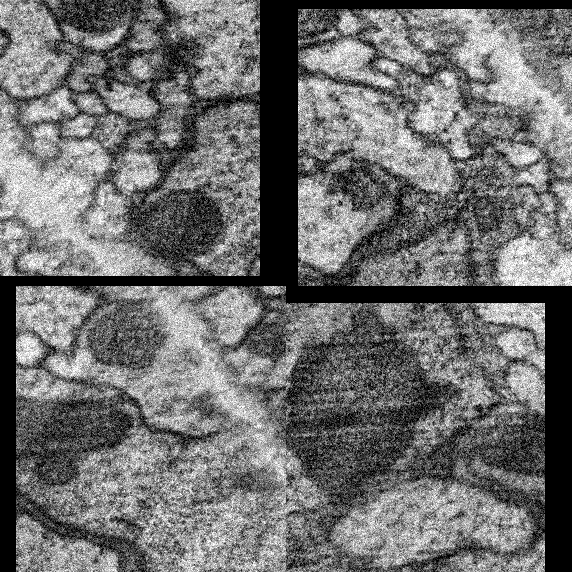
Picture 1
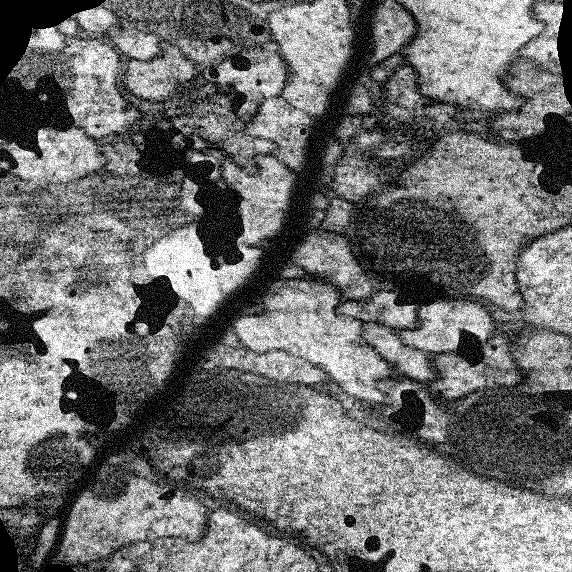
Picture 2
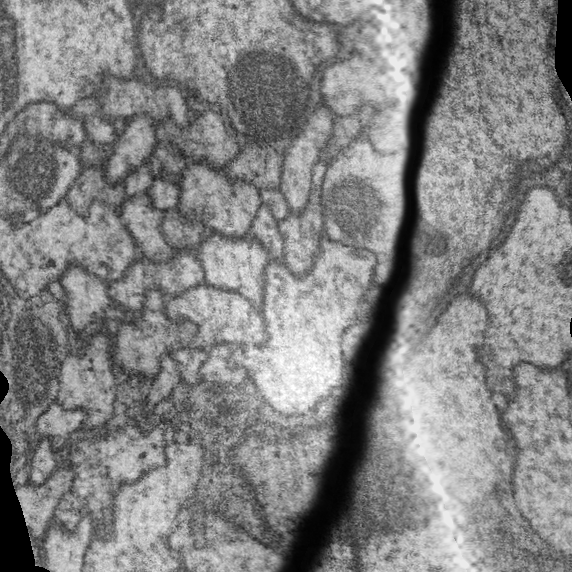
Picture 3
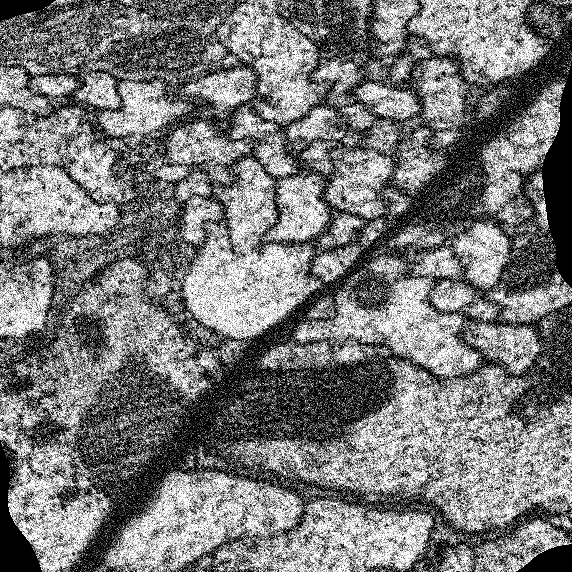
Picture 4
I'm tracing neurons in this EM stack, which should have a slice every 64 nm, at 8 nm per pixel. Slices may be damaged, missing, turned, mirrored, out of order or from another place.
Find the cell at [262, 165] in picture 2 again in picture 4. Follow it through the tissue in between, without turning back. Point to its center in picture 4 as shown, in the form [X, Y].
[250, 206]

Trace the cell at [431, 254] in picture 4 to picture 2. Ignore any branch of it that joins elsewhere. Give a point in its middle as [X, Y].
[392, 310]

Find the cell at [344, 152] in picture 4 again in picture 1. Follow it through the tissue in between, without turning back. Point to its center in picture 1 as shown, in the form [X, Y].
[68, 181]

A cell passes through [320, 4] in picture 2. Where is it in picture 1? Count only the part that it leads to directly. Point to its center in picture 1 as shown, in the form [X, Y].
[10, 0]

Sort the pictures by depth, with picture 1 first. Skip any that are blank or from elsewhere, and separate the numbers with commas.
1, 3, 4, 2

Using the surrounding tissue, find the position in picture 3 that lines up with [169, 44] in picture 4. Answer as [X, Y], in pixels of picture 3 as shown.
[29, 349]

